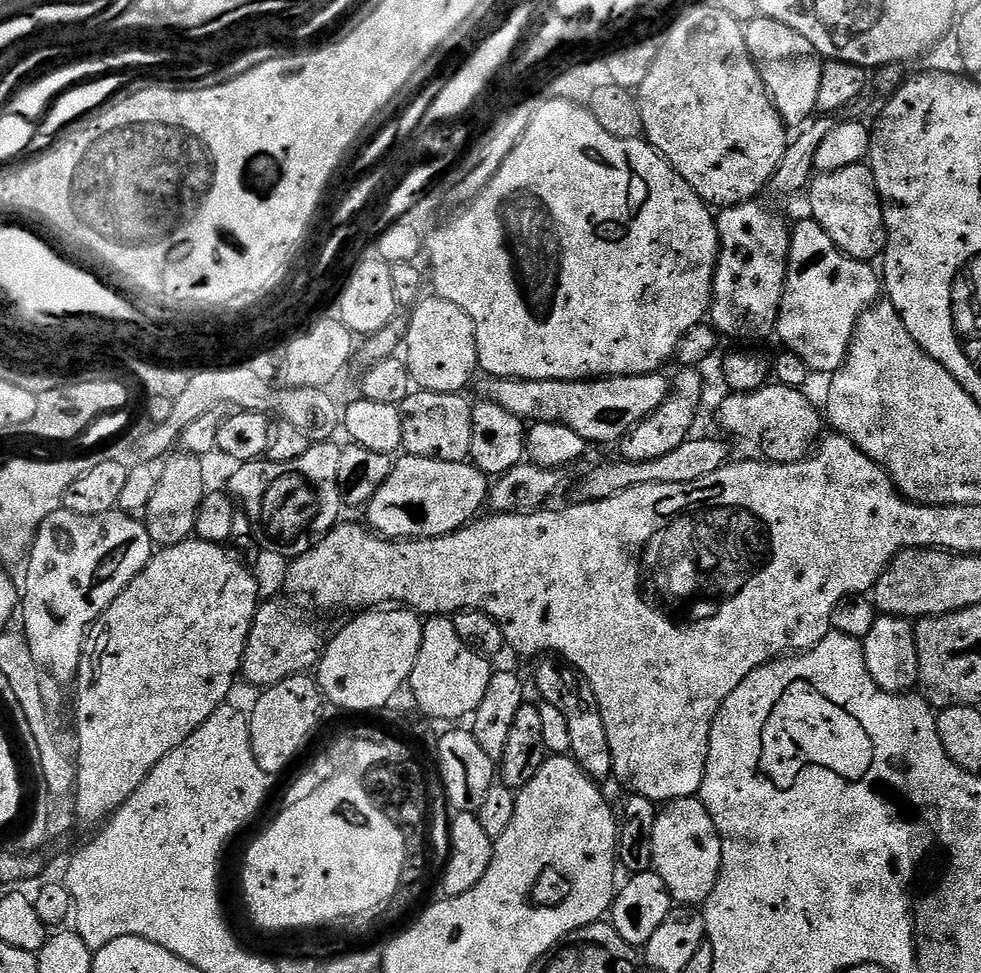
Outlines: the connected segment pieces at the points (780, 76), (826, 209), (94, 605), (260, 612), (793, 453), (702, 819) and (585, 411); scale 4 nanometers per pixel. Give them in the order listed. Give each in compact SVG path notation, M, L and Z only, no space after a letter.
M757 15L756 20L744 24L746 46L750 50L752 60L760 71L766 90L772 95L778 114L789 126L804 126L813 119L818 102L818 85L822 83L822 66L824 60L819 52L802 38L790 26L782 22L774 22L770 18Z
M867 163L842 166L842 170L813 175L806 189L807 196L812 207L811 219L816 220L826 234L830 234L830 242L834 242L840 252L865 262L875 261L875 256L876 259L883 257L888 241L884 204L880 201L874 174Z
M62 506L50 514L46 522L42 522L26 553L28 569L24 572L24 588L22 584L22 635L28 641L30 654L47 675L49 672L60 684L71 685L75 681L88 629L111 606L114 598L118 598L118 594L122 594L122 590L126 590L126 586L138 578L140 571L152 561L153 555L154 545L148 533L148 525L143 519L119 510L97 516L83 516L67 512Z
M291 599L267 600L257 607L242 665L243 679L248 679L256 690L269 688L271 684L315 669L326 643L326 636L304 617L302 609L291 604Z
M768 382L754 392L732 392L720 404L720 424L726 431L749 440L760 451L757 453L773 464L803 460L826 428L821 409L819 412L804 394L799 388L775 382Z
M699 798L674 800L657 815L652 839L652 868L680 906L700 906L710 898L722 866L722 842L714 818Z
M651 372L645 376L601 376L599 380L502 380L484 378L480 388L483 395L492 400L502 410L510 410L510 414L525 422L537 424L561 424L574 434L581 436L589 445L615 445L629 432L635 424L642 422L656 407L666 399L670 391L670 380L660 372Z

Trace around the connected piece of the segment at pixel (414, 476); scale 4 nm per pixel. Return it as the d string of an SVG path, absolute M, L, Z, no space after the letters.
M407 454L401 455L399 459L393 463L392 472L386 478L386 482L366 505L366 513L368 512L366 524L376 535L390 540L429 540L435 536L445 536L457 532L465 524L477 519L479 512L476 511L483 504L485 507L490 496L490 480L475 464L462 460L446 462Z

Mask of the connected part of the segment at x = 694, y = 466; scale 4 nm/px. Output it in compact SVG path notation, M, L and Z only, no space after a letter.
M712 436L689 438L682 446L670 450L670 454L662 454L662 458L654 458L650 462L629 462L616 458L613 464L604 464L596 468L576 488L575 499L580 502L589 500L605 500L614 498L614 494L622 494L622 490L630 490L643 484L685 484L698 482L698 478L706 478L714 474L723 464L729 463L728 444L724 440L715 440Z

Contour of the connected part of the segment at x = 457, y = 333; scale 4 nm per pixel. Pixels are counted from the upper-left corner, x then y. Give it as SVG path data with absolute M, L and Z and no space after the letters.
M428 294L411 309L408 316L408 334L404 338L403 351L408 351L406 363L412 375L413 385L425 392L463 393L477 371L476 331L474 322L466 310L446 302L441 296Z

